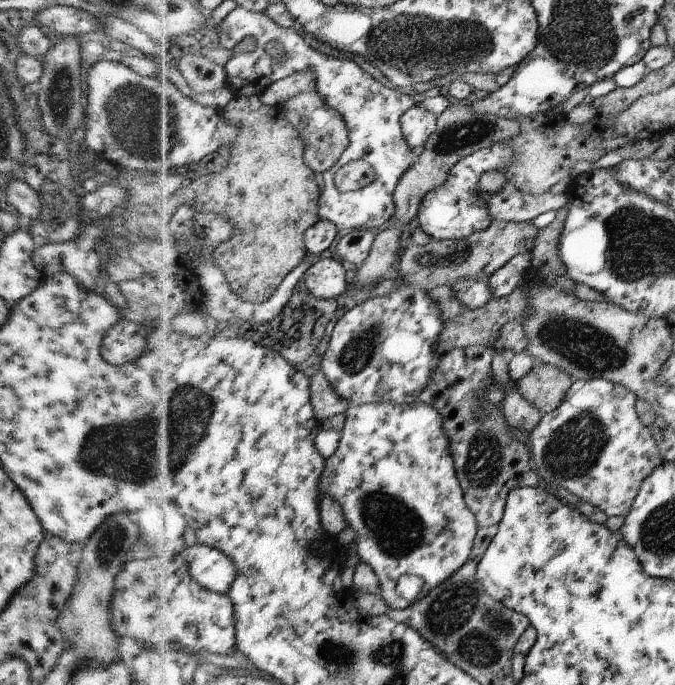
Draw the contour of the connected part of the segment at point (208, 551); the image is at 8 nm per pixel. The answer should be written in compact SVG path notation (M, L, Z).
M196 542L184 556L192 576L202 586L229 596L239 577L239 568L229 554L218 547Z

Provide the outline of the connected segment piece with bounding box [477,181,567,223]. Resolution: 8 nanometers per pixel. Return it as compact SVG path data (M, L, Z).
M506 181L494 194L483 192L479 188L477 194L485 201L487 210L494 219L517 223L531 221L540 213L557 211L567 204L567 196L563 192L554 194L548 190L533 195L520 190L510 181Z

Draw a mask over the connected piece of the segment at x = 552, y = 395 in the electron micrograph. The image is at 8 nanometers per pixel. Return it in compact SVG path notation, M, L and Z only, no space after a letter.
M535 362L528 374L515 382L517 391L534 406L540 409L542 414L553 411L565 398L565 394L572 388L572 376L560 367Z

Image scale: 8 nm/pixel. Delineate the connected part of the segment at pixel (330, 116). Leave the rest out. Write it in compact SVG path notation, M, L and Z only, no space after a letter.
M314 87L306 93L301 93L291 98L284 105L283 113L303 134L308 150L305 154L306 162L316 172L324 174L326 171L334 168L341 159L341 156L350 148L351 136L346 119L339 110L332 108L324 101L322 96L319 95L318 90Z

